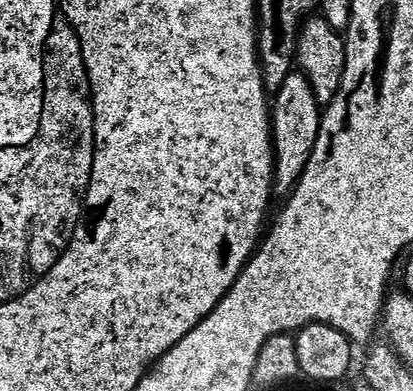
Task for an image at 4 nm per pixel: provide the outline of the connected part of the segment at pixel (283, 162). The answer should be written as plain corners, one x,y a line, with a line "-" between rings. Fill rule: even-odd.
292,72
280,88
273,91
270,112
270,136
274,143
274,188
275,195
286,196
302,178
304,168
316,148
324,110
312,92
310,81
301,72

